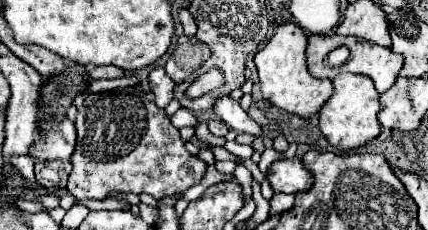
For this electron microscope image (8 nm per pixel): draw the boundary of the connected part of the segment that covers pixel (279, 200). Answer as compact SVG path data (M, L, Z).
M275 193L270 200L271 214L283 213L292 208L295 203L295 194Z

